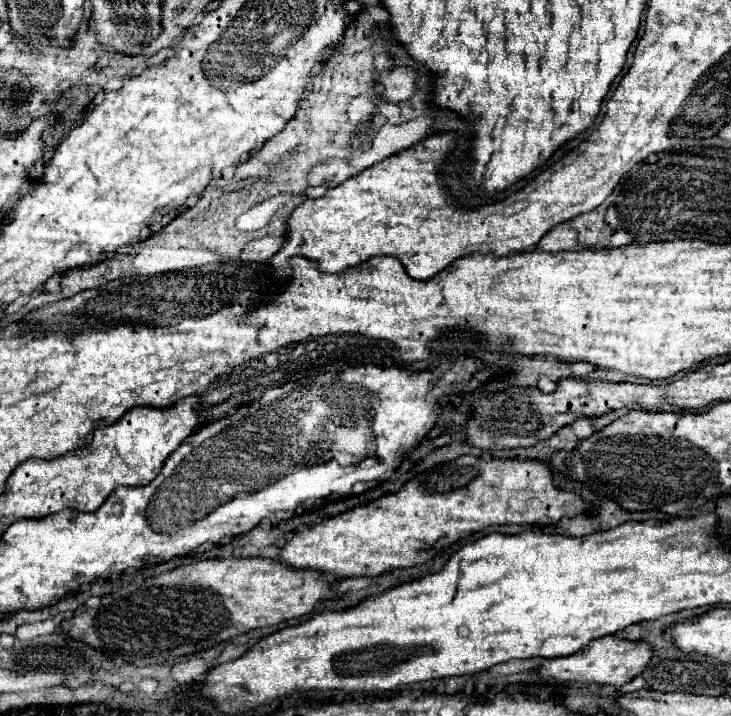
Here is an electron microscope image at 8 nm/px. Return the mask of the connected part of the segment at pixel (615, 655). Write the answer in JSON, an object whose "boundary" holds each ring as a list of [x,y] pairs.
{"boundary":[[[604,636],[592,640],[586,648],[576,654],[544,660],[540,666],[540,676],[554,678],[558,682],[582,682],[582,684],[610,684],[614,688],[624,686],[632,678],[636,678],[652,658],[652,646],[648,642],[632,642],[620,640],[616,636]]]}

